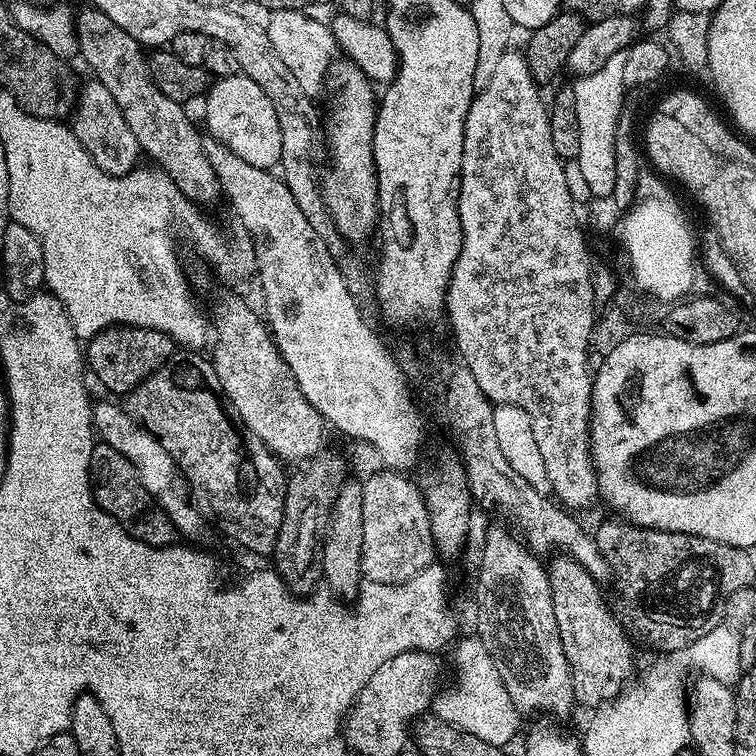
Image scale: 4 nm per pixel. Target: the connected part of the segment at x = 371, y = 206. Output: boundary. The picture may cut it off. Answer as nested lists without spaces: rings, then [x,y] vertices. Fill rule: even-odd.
[[[340,58],[328,69],[327,91],[332,91],[332,105],[326,118],[326,148],[331,154],[332,169],[322,176],[322,191],[336,231],[345,241],[364,240],[376,228],[380,191],[374,166],[374,126],[378,111],[378,96],[372,81],[347,59]]]

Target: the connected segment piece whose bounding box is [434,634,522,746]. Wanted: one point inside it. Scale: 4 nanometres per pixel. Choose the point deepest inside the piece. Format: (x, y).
(478, 703)

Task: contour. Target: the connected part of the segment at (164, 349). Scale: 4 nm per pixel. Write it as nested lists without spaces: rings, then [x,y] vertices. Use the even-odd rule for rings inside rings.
[[[117,326],[93,336],[86,344],[86,364],[105,388],[105,393],[131,394],[150,374],[161,368],[174,353],[174,341],[165,332],[149,328]]]

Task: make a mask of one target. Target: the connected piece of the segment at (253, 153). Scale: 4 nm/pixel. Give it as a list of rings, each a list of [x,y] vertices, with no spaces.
[[[243,74],[217,79],[209,87],[202,103],[204,103],[204,124],[208,127],[206,132],[209,137],[220,140],[243,161],[250,162],[251,166],[272,170],[279,165],[282,154],[282,130],[278,130],[278,114],[274,106],[270,106],[270,98],[262,94],[258,82],[254,82],[249,76]]]

